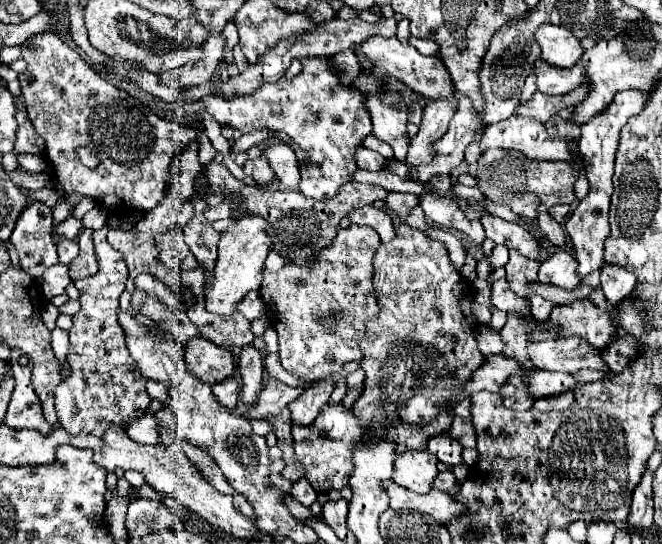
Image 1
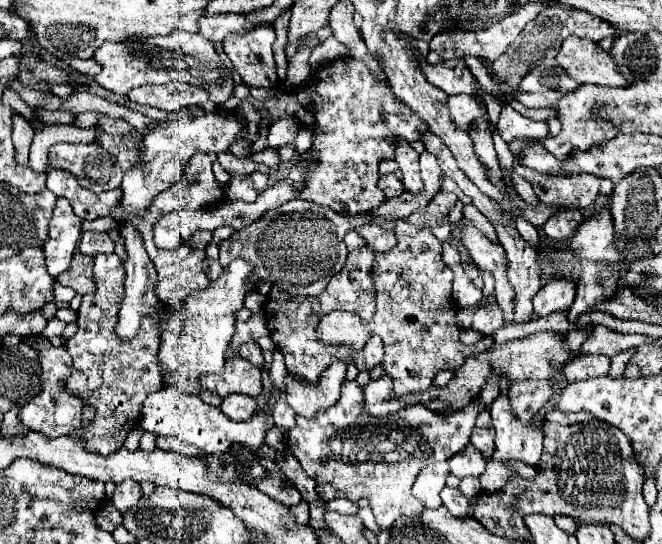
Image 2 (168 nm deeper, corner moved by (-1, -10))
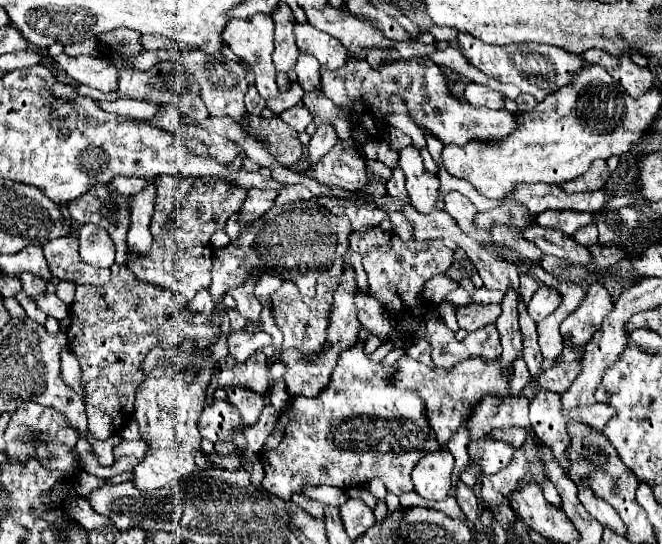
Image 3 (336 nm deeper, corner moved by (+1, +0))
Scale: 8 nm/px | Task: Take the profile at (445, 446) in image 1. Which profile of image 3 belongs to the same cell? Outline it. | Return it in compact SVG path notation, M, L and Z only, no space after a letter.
M480 441L480 445L468 445L468 455L476 453L476 457L484 457L484 473L498 473L514 459L516 447L506 441Z

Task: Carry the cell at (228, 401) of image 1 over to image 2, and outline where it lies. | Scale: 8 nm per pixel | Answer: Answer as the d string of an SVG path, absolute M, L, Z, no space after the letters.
M230 393L222 399L220 411L234 421L242 421L242 419L248 419L256 411L256 401L250 395Z

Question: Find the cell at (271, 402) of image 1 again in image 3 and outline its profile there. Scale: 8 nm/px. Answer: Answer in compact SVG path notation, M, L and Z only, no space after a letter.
M216 399L214 405L206 407L198 419L198 431L204 439L218 443L218 441L230 441L234 435L234 429L240 425L240 415L228 401Z

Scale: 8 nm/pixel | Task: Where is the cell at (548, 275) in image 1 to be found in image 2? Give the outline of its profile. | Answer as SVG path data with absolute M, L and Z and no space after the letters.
M554 277L550 279L542 291L534 295L534 313L544 317L554 311L566 311L576 297L576 281L568 277Z

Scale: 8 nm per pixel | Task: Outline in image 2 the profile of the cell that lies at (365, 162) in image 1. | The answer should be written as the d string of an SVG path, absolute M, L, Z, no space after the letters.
M388 173L388 175L380 175L378 179L378 187L384 191L386 197L396 197L402 193L404 185L400 183L400 179L394 175L394 173Z

